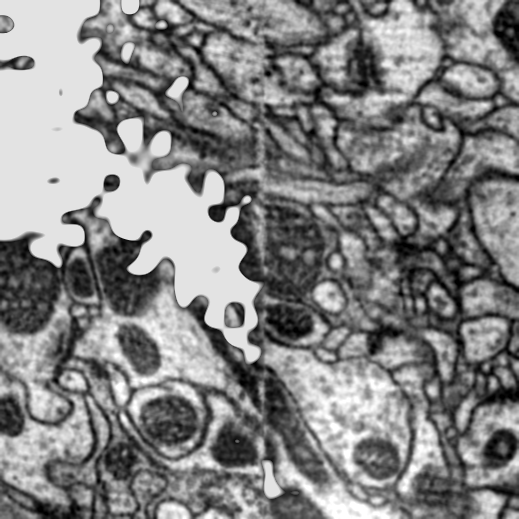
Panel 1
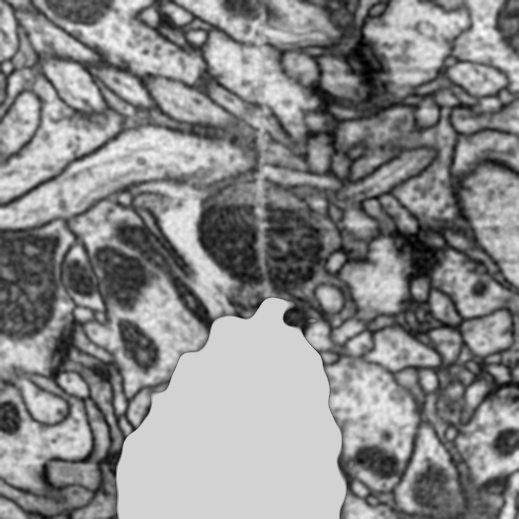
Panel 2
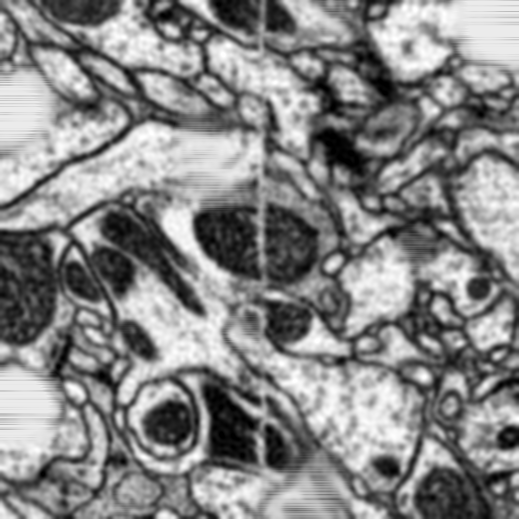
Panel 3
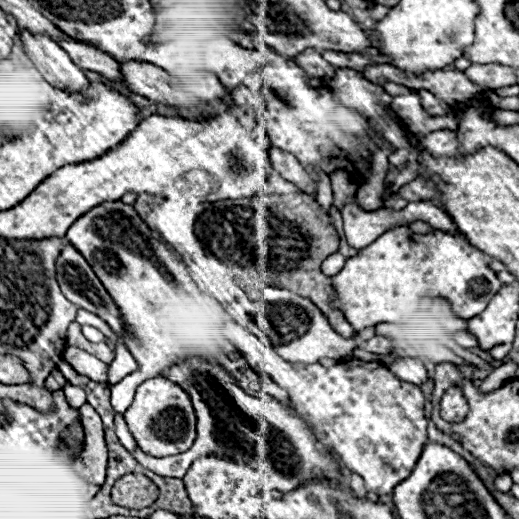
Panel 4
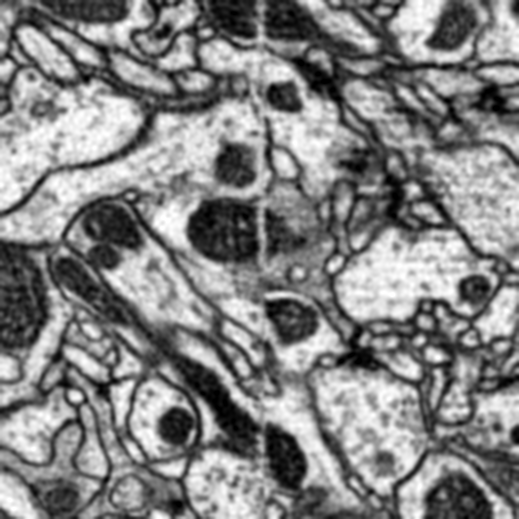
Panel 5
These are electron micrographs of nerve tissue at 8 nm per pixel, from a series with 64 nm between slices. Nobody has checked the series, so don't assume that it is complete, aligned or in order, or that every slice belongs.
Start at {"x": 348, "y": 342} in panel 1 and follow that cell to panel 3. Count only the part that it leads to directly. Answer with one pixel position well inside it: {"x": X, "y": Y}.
{"x": 365, "y": 343}

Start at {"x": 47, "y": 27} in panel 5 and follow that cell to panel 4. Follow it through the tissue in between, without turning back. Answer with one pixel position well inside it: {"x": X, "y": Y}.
{"x": 91, "y": 59}

